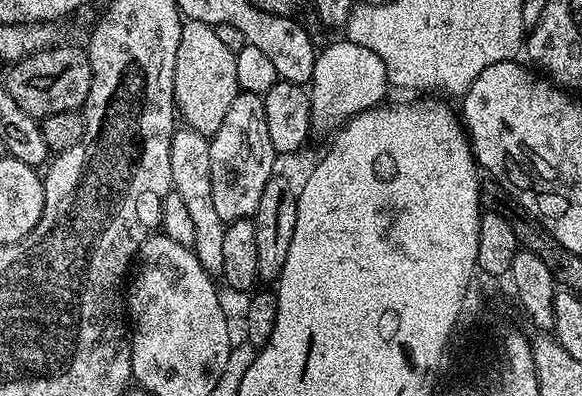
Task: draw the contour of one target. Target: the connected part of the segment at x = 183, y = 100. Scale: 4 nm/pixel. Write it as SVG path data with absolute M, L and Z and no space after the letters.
M185 21L182 40L178 40L178 60L174 64L174 96L183 125L199 134L216 134L239 90L236 51L218 40L216 27Z

